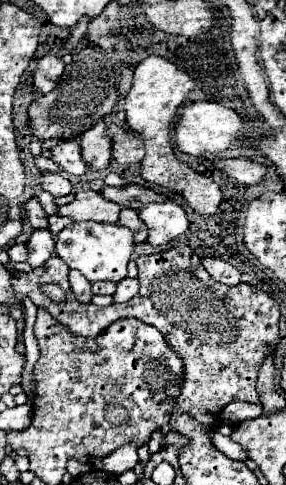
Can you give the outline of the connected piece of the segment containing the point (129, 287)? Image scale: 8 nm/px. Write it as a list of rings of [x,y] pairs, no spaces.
[[[124,278],[116,284],[116,292],[114,292],[114,302],[126,302],[130,300],[140,288],[138,278]]]

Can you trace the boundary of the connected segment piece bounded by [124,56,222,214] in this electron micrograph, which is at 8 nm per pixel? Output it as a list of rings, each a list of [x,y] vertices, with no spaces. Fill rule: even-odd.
[[[148,56],[144,58],[134,72],[132,88],[130,94],[126,96],[126,124],[130,130],[138,132],[144,140],[146,156],[142,160],[142,178],[154,184],[160,184],[168,190],[180,192],[186,202],[192,206],[194,212],[198,214],[214,214],[220,200],[222,192],[216,182],[212,182],[208,176],[192,170],[188,164],[180,162],[176,156],[176,150],[172,146],[172,130],[174,130],[174,120],[178,114],[178,108],[188,100],[190,92],[196,88],[196,80],[172,64],[164,56]]]

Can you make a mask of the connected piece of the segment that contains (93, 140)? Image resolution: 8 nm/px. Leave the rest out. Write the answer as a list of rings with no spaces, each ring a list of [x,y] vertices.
[[[100,118],[92,128],[82,134],[82,156],[94,168],[102,170],[110,164],[112,158],[112,138],[106,128],[106,118]]]

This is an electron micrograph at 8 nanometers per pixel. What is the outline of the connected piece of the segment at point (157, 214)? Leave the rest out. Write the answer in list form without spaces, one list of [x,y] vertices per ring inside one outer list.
[[[174,200],[162,204],[148,204],[140,210],[140,218],[148,226],[148,242],[152,246],[160,246],[178,238],[182,232],[188,230],[190,224],[186,210]]]

